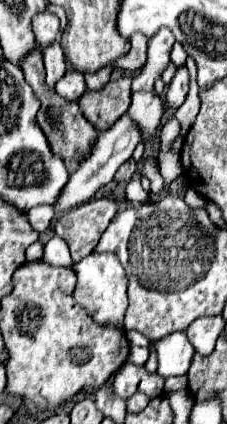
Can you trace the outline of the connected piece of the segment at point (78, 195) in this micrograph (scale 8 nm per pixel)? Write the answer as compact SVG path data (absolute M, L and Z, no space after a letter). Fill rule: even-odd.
M121 116L121 120L117 120L113 124L113 128L101 132L99 140L97 140L97 144L93 148L93 154L79 166L79 170L69 178L69 182L59 192L57 202L53 206L55 213L58 214L59 212L69 210L70 207L79 206L79 204L85 204L87 200L91 200L101 186L105 186L107 182L113 180L117 168L125 160L131 158L131 154L133 154L133 150L135 150L135 146L139 142L141 142L141 136L137 136L137 130L133 128L133 124L131 124L131 120L127 116Z

